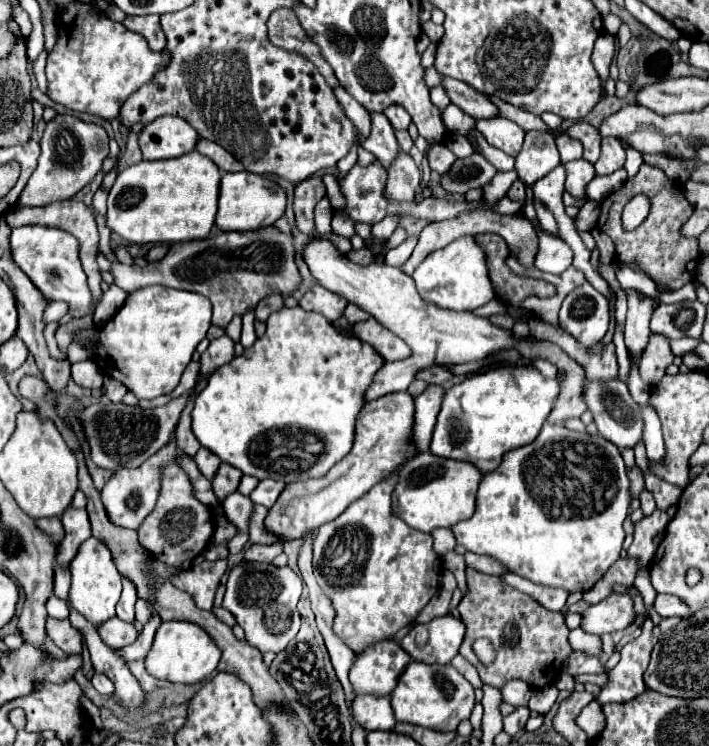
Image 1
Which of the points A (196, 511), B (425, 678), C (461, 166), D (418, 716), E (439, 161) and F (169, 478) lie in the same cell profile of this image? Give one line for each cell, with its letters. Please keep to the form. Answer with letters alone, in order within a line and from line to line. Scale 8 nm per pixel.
A F
B D
C
E

